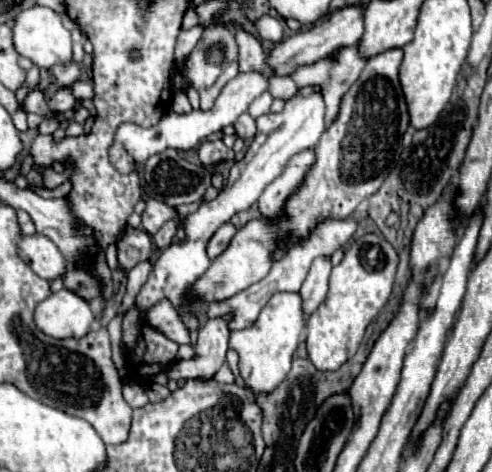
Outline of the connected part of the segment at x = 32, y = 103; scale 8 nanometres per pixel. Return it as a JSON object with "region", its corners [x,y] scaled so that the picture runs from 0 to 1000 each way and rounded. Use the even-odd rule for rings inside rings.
{"region":[[[73,186],[73,191],[65,191],[65,195],[57,199],[57,208],[53,208],[53,216],[49,216],[49,233],[53,233],[53,237],[81,242],[81,246],[89,246],[89,250],[114,250],[114,246],[118,246],[118,237],[102,237],[102,229],[98,229],[98,220],[93,220],[81,186]]]}

